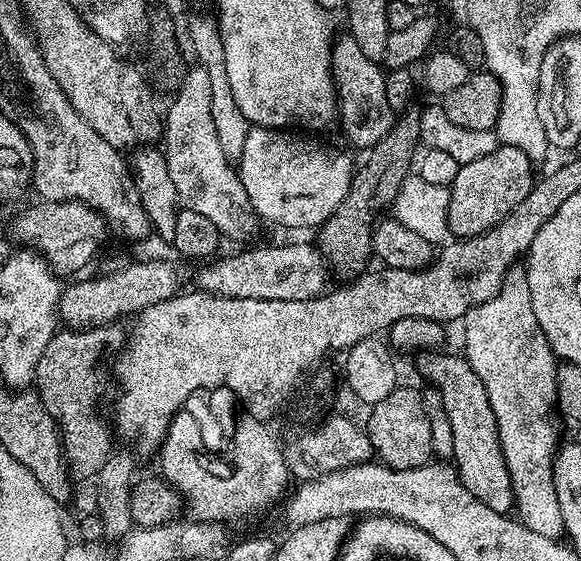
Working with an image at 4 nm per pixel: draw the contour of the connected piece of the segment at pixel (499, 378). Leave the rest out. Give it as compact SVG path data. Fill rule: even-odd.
M519 264L513 266L505 274L499 292L489 301L484 301L483 304L467 311L463 325L465 325L463 357L471 364L479 380L483 380L483 388L487 388L489 407L491 412L495 412L495 420L499 428L499 448L503 448L503 460L511 476L516 517L527 528L531 528L531 532L539 532L539 536L560 539L565 534L565 521L563 512L559 510L559 500L553 483L553 456L559 449L557 426L553 423L553 412L555 414L557 405L559 359L549 347L543 328L539 328L539 320L535 320L535 308L531 303L526 269Z

